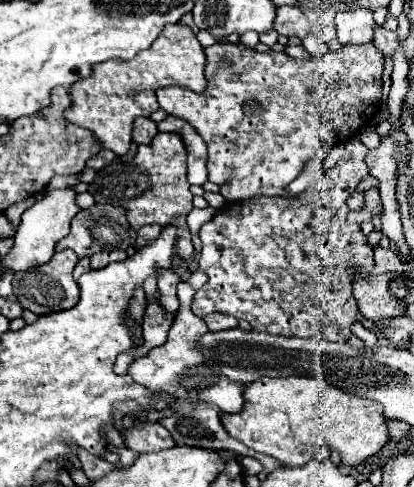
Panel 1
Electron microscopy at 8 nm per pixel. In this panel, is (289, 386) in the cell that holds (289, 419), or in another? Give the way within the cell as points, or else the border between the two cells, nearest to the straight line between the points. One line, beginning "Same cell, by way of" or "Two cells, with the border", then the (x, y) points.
Same cell, by way of (291, 404)

